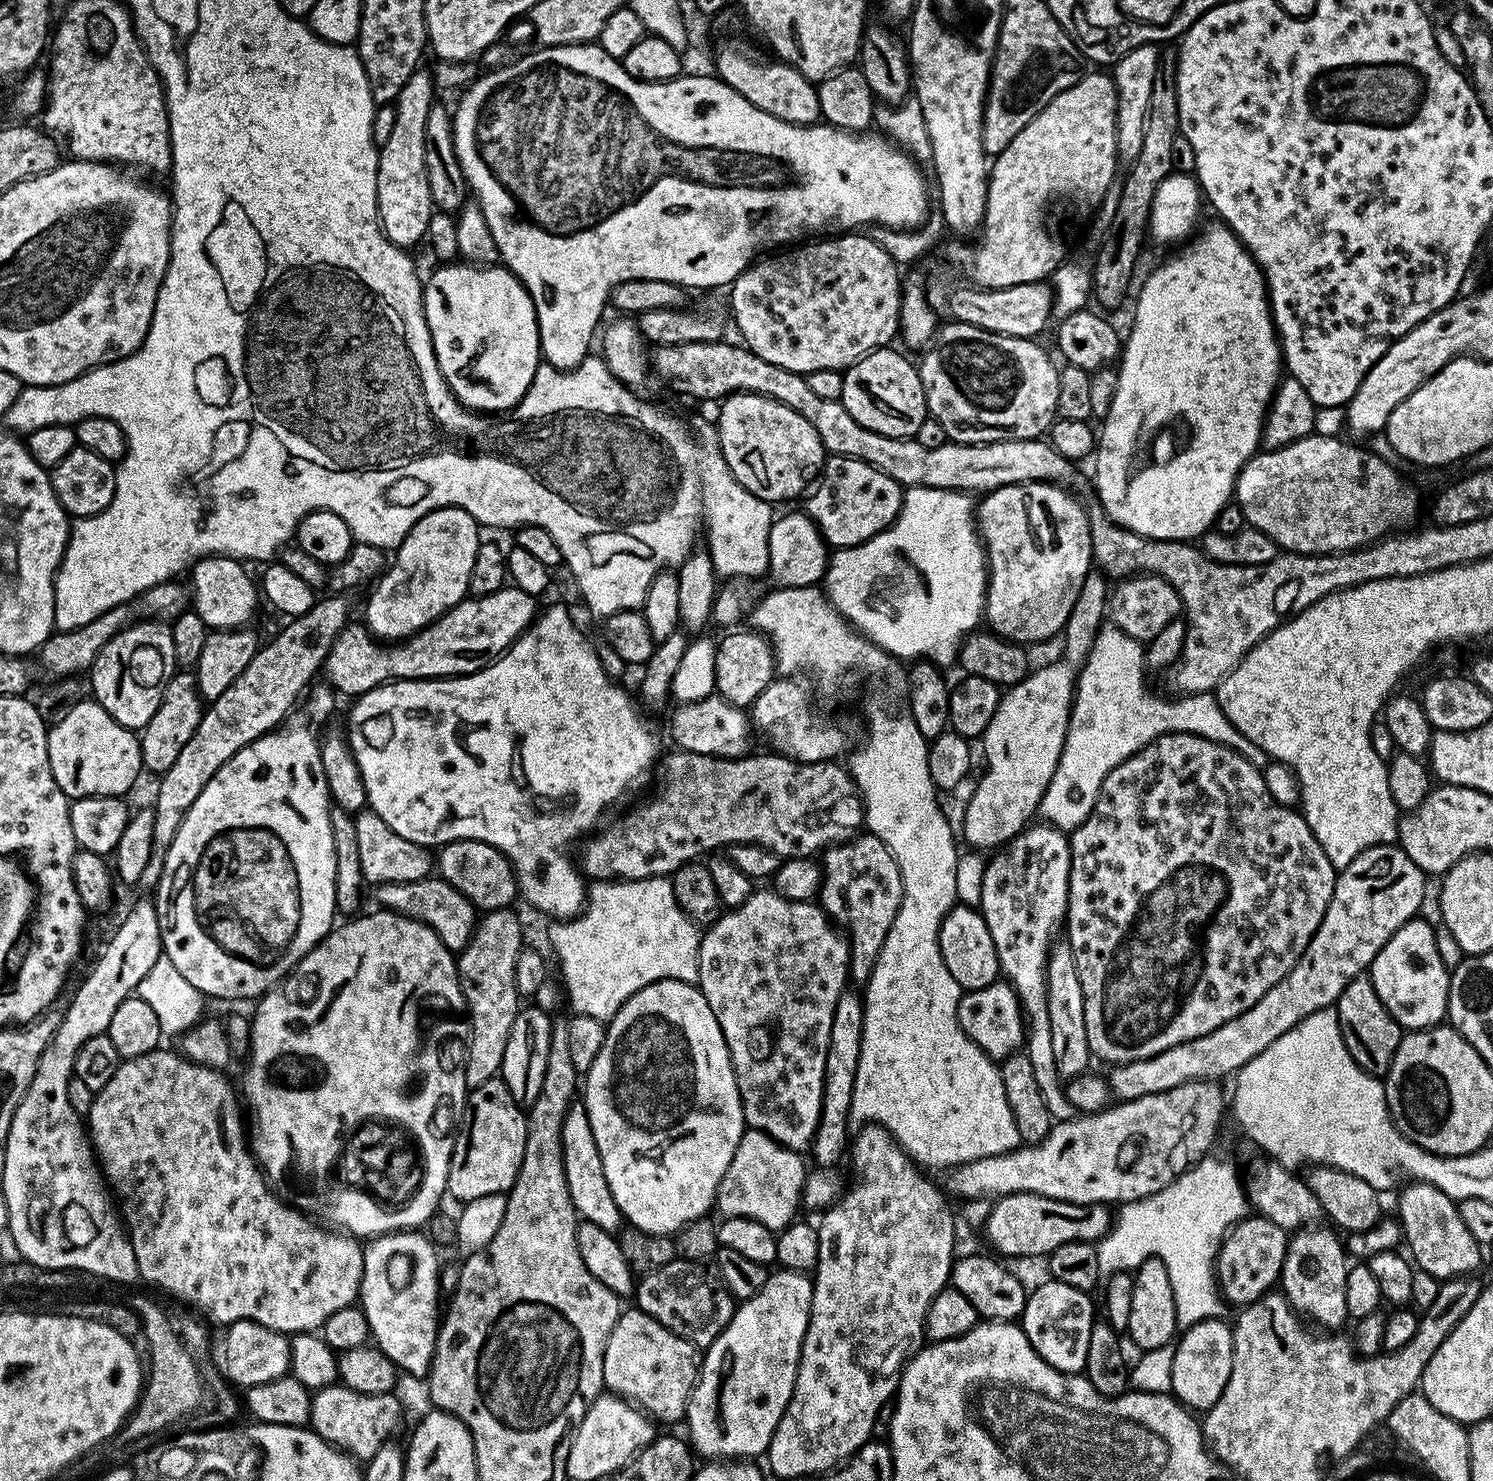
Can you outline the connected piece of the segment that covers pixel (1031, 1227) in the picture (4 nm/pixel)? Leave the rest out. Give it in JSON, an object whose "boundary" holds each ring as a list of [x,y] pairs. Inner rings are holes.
{"boundary":[[[1015,1192],[999,1197],[989,1207],[988,1219],[984,1221],[982,1231],[988,1235],[989,1242],[1001,1252],[1001,1257],[1044,1258],[1048,1253],[1058,1250],[1058,1246],[1066,1246],[1066,1242],[1098,1242],[1107,1234],[1113,1223],[1114,1216],[1107,1204],[1075,1204],[1029,1192]]]}

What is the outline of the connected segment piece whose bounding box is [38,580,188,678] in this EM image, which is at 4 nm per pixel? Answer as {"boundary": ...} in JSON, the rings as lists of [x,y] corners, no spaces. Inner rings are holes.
{"boundary":[[[171,580],[156,584],[137,596],[135,600],[103,612],[102,615],[87,623],[86,626],[78,627],[74,631],[54,632],[38,650],[38,657],[40,656],[40,664],[43,670],[48,674],[52,674],[54,678],[85,673],[91,669],[97,654],[101,652],[102,646],[110,638],[116,636],[121,629],[128,627],[133,620],[141,618],[174,618],[178,616],[185,609],[188,596],[186,592],[185,596],[181,586],[176,583],[178,582]]]}

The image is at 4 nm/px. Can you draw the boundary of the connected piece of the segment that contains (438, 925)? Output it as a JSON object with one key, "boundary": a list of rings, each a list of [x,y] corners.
{"boundary":[[[429,874],[424,879],[414,882],[378,884],[375,885],[374,892],[376,892],[377,902],[380,903],[377,905],[381,909],[427,924],[428,928],[434,930],[434,934],[438,934],[440,941],[454,954],[464,951],[468,939],[472,937],[472,932],[476,929],[478,909],[465,896],[458,894],[454,886],[441,880],[439,875]]]}

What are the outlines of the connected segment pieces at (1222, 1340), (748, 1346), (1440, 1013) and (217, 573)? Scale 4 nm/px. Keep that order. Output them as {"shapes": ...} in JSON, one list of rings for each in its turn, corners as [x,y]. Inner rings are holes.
{"shapes":[[[[1220,1318],[1203,1320],[1191,1328],[1183,1329],[1182,1335],[1175,1341],[1171,1395],[1189,1409],[1212,1408],[1218,1402],[1222,1390],[1226,1390],[1226,1382],[1232,1373],[1232,1328],[1224,1325],[1224,1322]]],[[[773,1271],[766,1286],[762,1286],[758,1294],[743,1301],[735,1309],[729,1324],[703,1353],[686,1413],[686,1436],[699,1455],[701,1452],[704,1458],[720,1462],[725,1458],[763,1457],[767,1453],[768,1443],[772,1441],[774,1430],[794,1390],[800,1351],[808,1329],[808,1315],[812,1312],[812,1281],[813,1277],[803,1272]]],[[[1421,918],[1407,920],[1378,950],[1372,960],[1370,975],[1382,1006],[1405,1030],[1437,1027],[1448,1014],[1448,981],[1450,970],[1438,958],[1434,946],[1436,928]],[[1441,1019],[1441,1020],[1440,1020]]],[[[206,556],[191,565],[192,606],[210,630],[243,628],[256,612],[258,588],[240,564],[243,563],[231,556]]]]}

